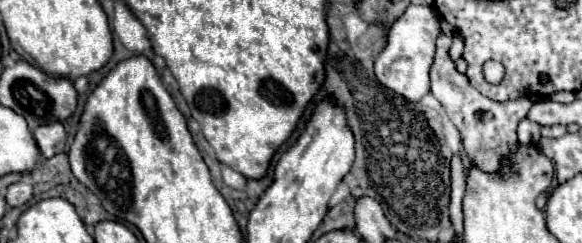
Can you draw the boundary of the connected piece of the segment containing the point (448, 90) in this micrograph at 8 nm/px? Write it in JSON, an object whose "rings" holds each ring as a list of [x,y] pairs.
{"rings":[[[440,33],[436,41],[436,59],[430,69],[430,83],[432,83],[432,93],[440,103],[444,105],[450,121],[460,133],[464,151],[472,163],[472,167],[484,171],[484,173],[496,173],[502,167],[502,161],[512,157],[518,149],[518,137],[516,137],[516,127],[518,123],[526,117],[528,109],[532,107],[534,101],[520,97],[518,101],[492,101],[484,97],[480,91],[476,91],[468,77],[458,73],[454,67],[454,61],[448,55],[448,49],[452,45],[452,37]]]}

